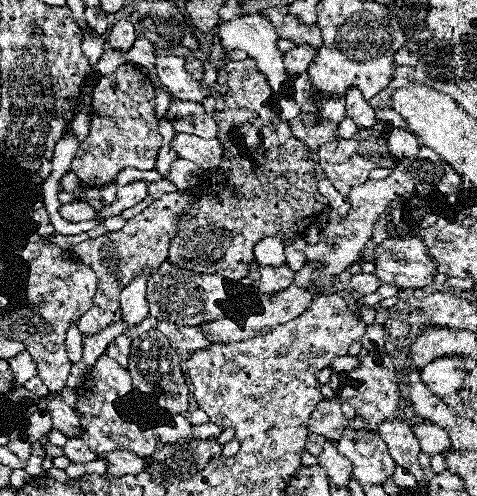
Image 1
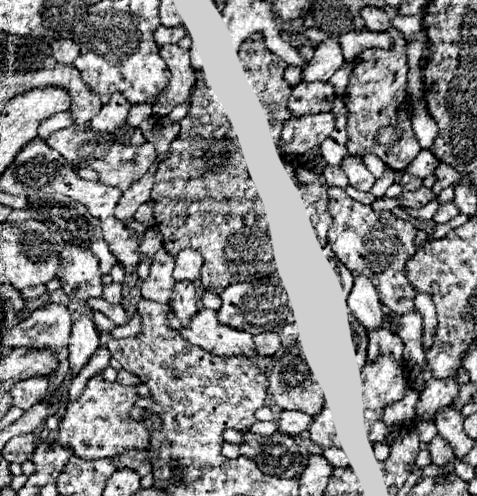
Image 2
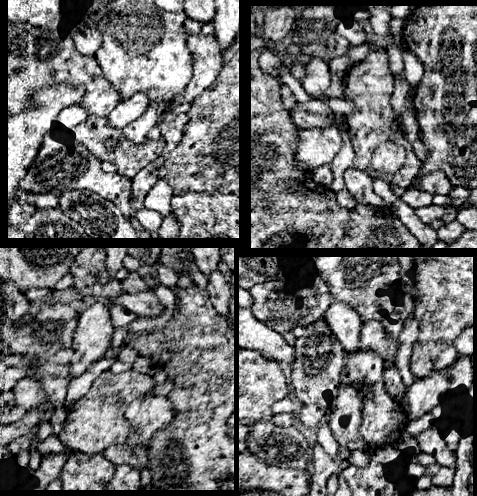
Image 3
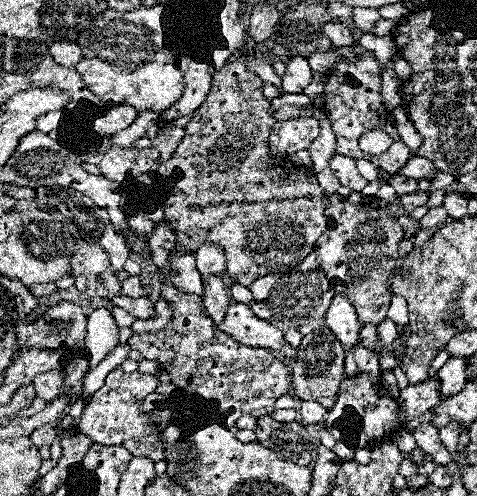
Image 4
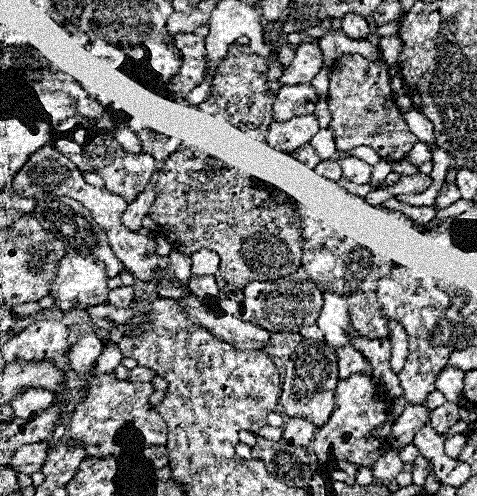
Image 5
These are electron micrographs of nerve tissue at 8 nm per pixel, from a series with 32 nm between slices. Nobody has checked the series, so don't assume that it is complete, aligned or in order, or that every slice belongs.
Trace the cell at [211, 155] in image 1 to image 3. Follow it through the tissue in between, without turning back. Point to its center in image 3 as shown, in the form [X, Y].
[315, 148]

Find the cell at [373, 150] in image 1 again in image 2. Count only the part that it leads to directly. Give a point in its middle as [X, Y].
[121, 165]

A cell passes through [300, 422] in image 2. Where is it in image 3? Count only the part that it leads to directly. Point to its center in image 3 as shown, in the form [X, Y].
[311, 415]

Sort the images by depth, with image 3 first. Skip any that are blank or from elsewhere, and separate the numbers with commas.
3, 4, 2, 5, 1

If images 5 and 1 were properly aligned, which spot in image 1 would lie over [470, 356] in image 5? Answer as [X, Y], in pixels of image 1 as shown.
[4, 345]

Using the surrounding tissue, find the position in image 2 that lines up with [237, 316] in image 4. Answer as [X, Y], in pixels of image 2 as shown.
[207, 324]

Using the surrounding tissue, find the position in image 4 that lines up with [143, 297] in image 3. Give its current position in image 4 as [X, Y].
[143, 303]

